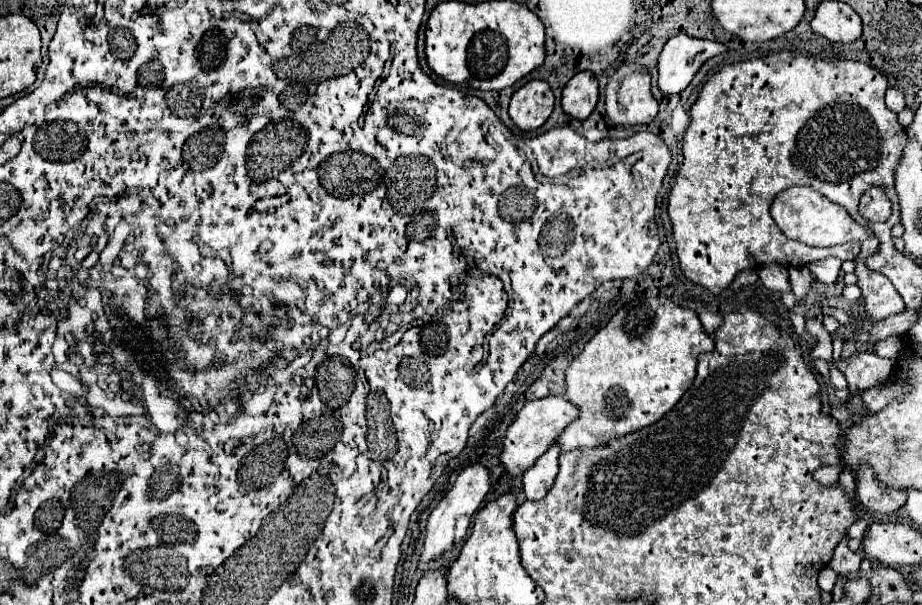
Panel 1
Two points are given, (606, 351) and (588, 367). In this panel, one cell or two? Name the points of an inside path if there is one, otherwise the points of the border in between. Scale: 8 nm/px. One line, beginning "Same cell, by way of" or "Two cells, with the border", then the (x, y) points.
Same cell, by way of (601, 364)

